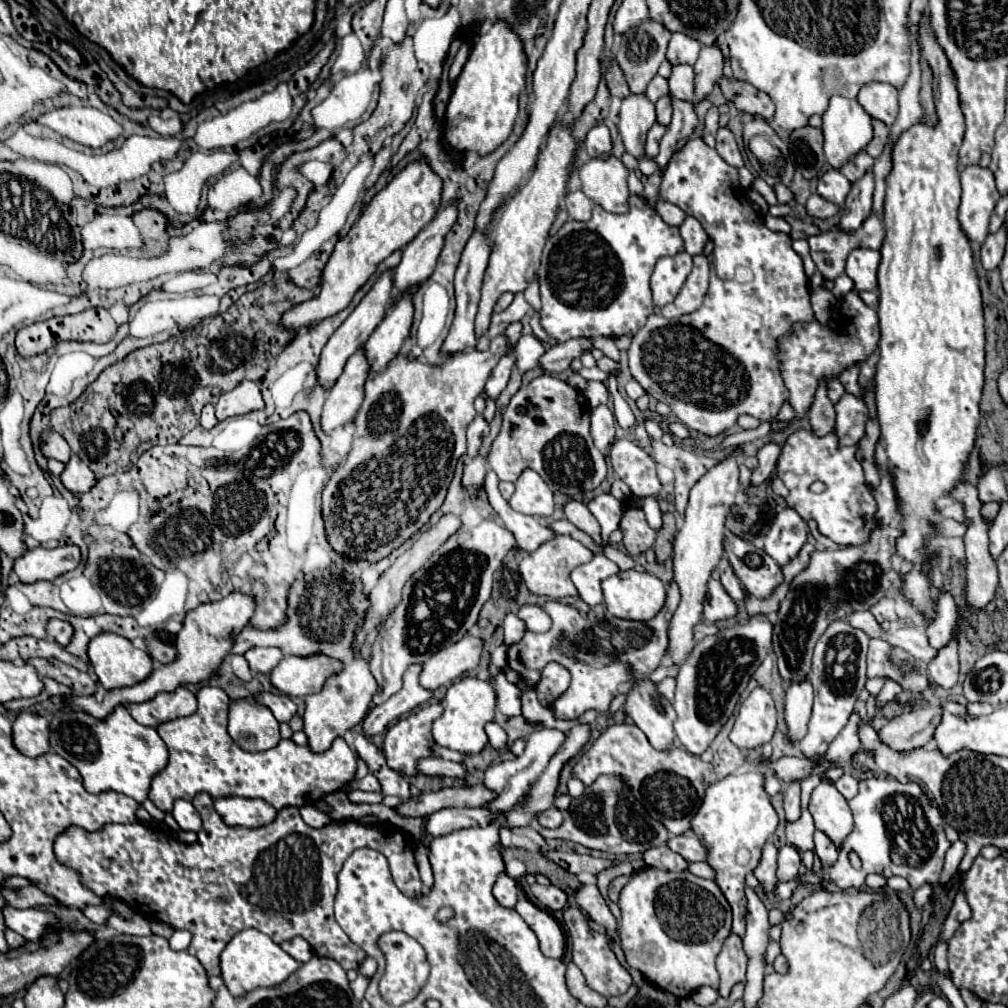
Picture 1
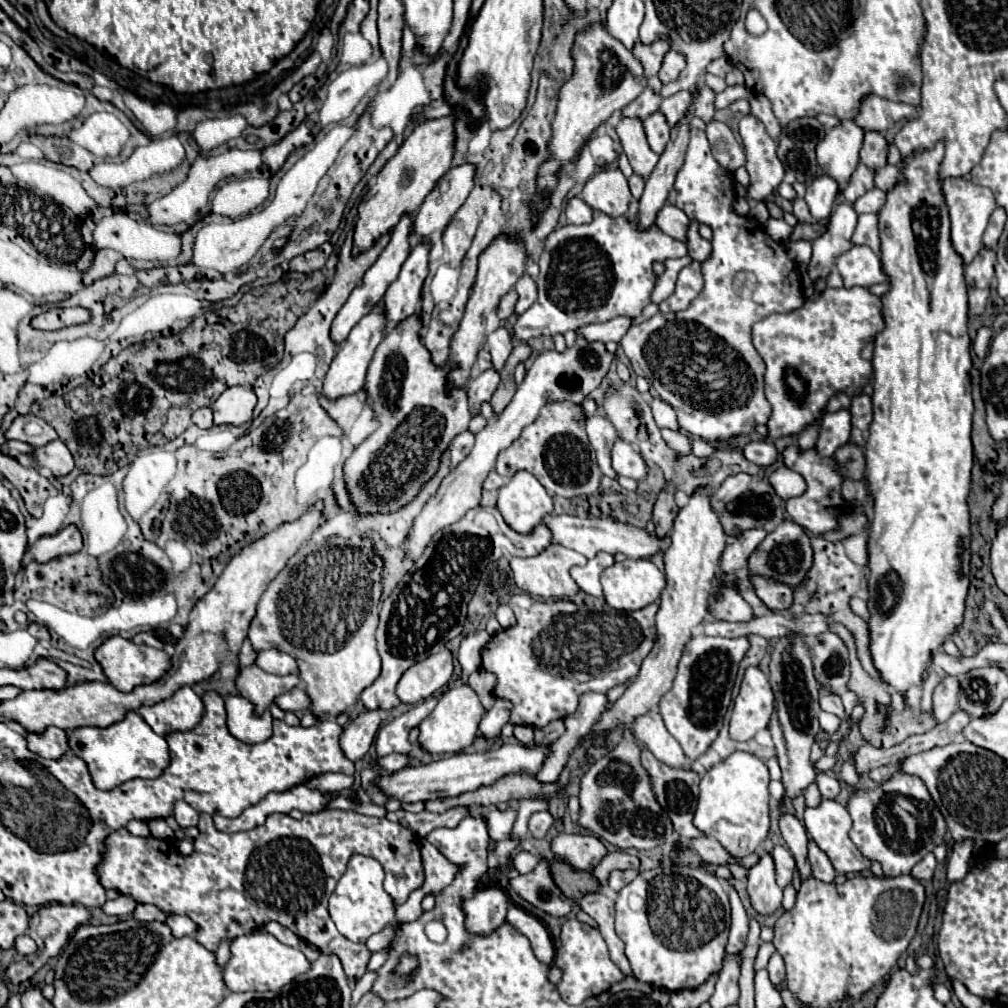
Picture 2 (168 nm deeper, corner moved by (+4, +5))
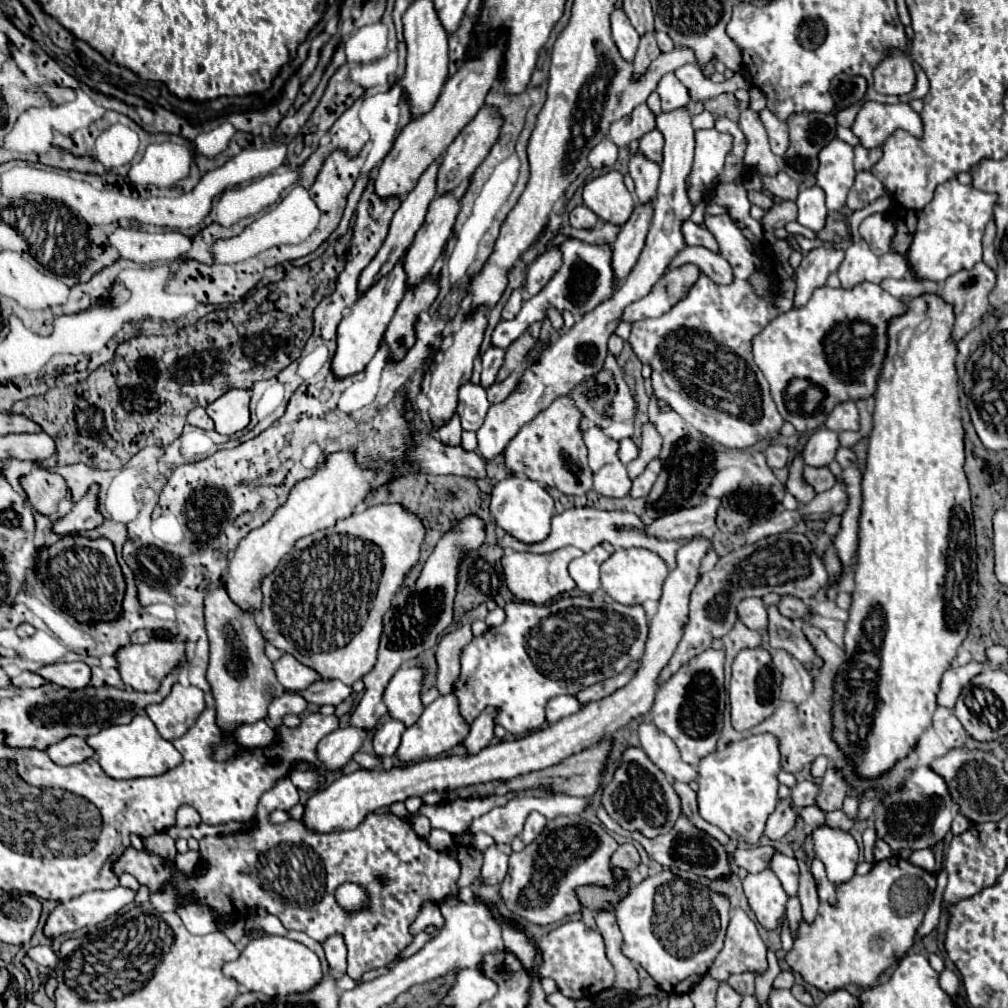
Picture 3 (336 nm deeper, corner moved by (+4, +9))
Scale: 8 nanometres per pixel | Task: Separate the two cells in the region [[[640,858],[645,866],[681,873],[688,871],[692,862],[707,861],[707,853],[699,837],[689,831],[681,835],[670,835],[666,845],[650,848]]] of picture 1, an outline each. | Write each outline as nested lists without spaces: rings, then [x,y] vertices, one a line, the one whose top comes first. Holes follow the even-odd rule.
[[[693,831],[681,835],[670,835],[666,845],[671,851],[683,856],[689,863],[707,861],[706,849]]]
[[[667,845],[650,848],[642,853],[640,858],[645,866],[676,873],[688,871],[690,864],[683,856],[671,851]]]

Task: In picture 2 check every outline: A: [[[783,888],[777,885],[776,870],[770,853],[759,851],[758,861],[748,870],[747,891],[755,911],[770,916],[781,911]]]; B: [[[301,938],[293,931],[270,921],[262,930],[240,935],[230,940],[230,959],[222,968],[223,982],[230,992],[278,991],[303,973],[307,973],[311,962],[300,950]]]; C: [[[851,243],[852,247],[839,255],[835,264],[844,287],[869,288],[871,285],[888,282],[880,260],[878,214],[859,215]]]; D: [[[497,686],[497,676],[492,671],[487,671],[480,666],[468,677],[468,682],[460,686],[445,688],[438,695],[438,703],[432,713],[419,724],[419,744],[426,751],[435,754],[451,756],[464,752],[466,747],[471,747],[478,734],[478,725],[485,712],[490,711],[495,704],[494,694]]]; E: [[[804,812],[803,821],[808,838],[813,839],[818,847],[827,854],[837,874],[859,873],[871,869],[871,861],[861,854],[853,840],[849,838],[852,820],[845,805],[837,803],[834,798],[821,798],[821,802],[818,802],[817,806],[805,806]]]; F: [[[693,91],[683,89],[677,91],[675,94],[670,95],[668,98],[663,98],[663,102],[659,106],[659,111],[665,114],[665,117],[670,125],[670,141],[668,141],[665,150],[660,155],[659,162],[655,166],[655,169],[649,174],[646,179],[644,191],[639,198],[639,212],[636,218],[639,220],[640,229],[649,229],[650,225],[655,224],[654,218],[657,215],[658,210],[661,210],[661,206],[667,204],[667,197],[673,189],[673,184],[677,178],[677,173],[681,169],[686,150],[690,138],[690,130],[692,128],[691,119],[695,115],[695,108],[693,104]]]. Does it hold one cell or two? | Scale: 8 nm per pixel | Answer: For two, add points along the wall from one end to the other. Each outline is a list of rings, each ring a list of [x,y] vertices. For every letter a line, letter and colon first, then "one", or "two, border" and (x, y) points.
A: one
B: two, border (262, 930), (270, 932), (285, 944), (299, 948)
C: two, border (852, 246), (865, 244), (879, 256)
D: two, border (467, 682), (478, 697), (485, 711)
E: one
F: two, border (692, 102), (687, 107), (683, 116), (670, 126)

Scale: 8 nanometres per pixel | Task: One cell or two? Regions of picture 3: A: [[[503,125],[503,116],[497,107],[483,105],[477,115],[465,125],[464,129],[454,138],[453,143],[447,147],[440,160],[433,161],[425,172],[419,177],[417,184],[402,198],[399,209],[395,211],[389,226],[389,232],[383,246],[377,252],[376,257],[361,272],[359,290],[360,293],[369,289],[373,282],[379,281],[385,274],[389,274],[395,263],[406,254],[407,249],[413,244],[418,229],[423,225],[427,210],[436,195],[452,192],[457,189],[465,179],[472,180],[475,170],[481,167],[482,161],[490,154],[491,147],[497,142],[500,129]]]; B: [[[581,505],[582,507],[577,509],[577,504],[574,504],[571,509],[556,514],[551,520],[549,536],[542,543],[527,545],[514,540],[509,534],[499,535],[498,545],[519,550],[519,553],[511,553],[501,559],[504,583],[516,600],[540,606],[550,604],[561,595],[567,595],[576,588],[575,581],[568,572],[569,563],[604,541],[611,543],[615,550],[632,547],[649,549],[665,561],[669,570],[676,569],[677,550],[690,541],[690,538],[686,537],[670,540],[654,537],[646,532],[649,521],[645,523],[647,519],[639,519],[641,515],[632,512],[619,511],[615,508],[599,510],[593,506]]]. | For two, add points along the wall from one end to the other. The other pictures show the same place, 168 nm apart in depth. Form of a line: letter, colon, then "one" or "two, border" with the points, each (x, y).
A: two, border (440, 160), (435, 181), (438, 193)
B: two, border (519, 551), (531, 550), (537, 553), (546, 553), (567, 545), (576, 546), (584, 551)

